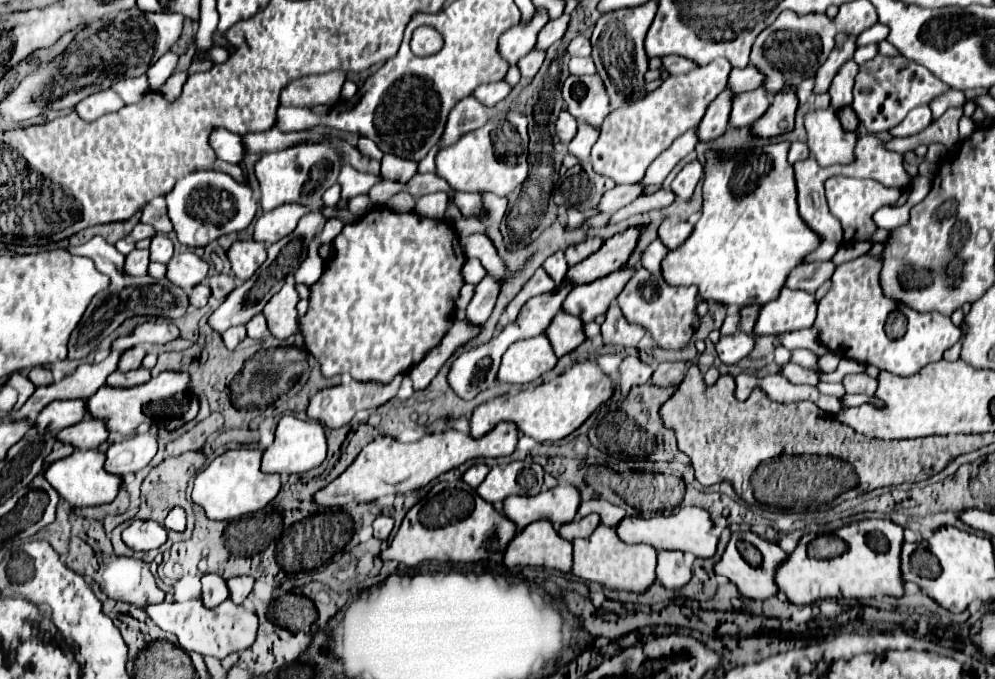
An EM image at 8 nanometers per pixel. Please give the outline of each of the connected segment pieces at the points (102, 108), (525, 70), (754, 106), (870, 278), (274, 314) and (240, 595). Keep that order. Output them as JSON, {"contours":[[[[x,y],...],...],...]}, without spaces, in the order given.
{"contours":[[[[100,91],[100,93],[94,93],[90,97],[86,97],[84,101],[80,101],[74,111],[84,119],[84,121],[94,121],[106,113],[114,113],[118,109],[124,107],[124,101],[112,91]]],[[[534,47],[528,55],[524,55],[524,57],[518,61],[518,67],[520,67],[524,79],[532,79],[532,77],[538,73],[538,69],[542,67],[544,55],[546,55],[544,51],[538,51],[538,49]]],[[[758,87],[754,91],[746,91],[746,93],[740,93],[736,99],[734,99],[734,105],[732,105],[732,115],[730,115],[730,125],[732,127],[746,127],[746,125],[752,125],[754,121],[758,121],[766,109],[768,109],[768,93],[766,93],[766,87]]],[[[868,255],[838,265],[832,275],[832,289],[818,305],[818,317],[814,327],[820,331],[820,341],[832,353],[854,359],[864,365],[874,365],[900,377],[908,377],[918,373],[924,365],[940,361],[942,353],[958,341],[960,329],[954,327],[950,317],[944,317],[942,313],[922,315],[904,307],[904,315],[908,319],[908,333],[896,341],[884,335],[884,323],[894,311],[894,303],[882,295],[878,273],[880,261]]],[[[286,283],[280,293],[276,293],[264,307],[268,329],[274,337],[286,339],[294,333],[300,333],[300,317],[296,311],[300,297],[292,283]]],[[[246,575],[228,579],[230,599],[232,599],[234,603],[242,603],[242,601],[250,595],[250,591],[252,591],[252,581],[254,581],[254,579],[252,579],[252,577],[246,577]]]]}

